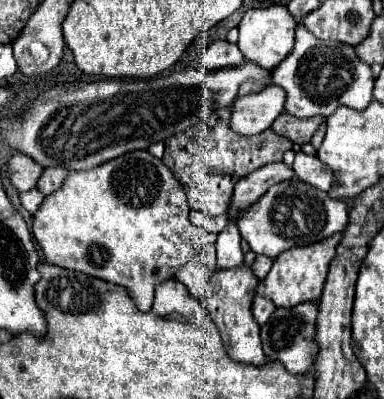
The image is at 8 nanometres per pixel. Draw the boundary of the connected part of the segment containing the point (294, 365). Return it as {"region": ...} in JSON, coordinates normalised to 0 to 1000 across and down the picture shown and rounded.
{"region":[[[789,757],[763,772],[721,772],[695,812],[680,817],[680,857],[695,902],[727,902],[758,937],[799,937],[815,922],[831,867],[820,857],[820,802],[831,787],[831,757]]]}

